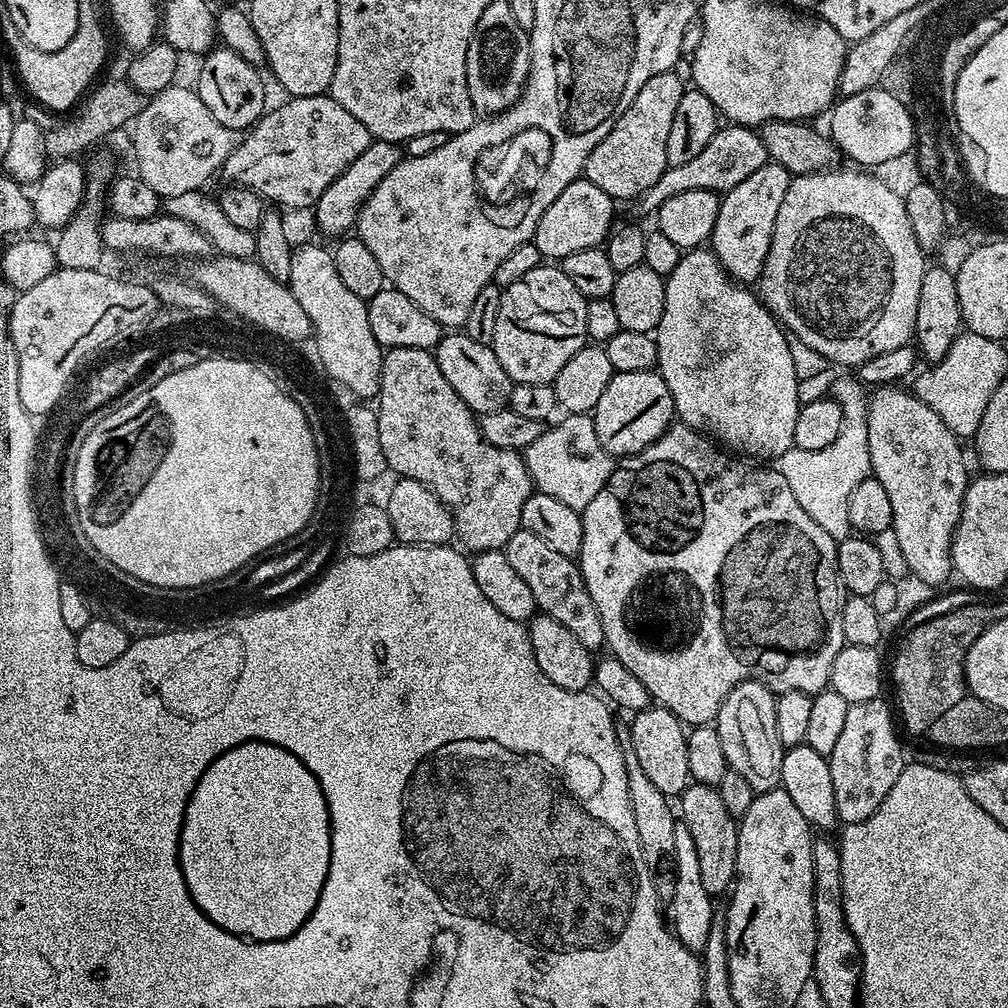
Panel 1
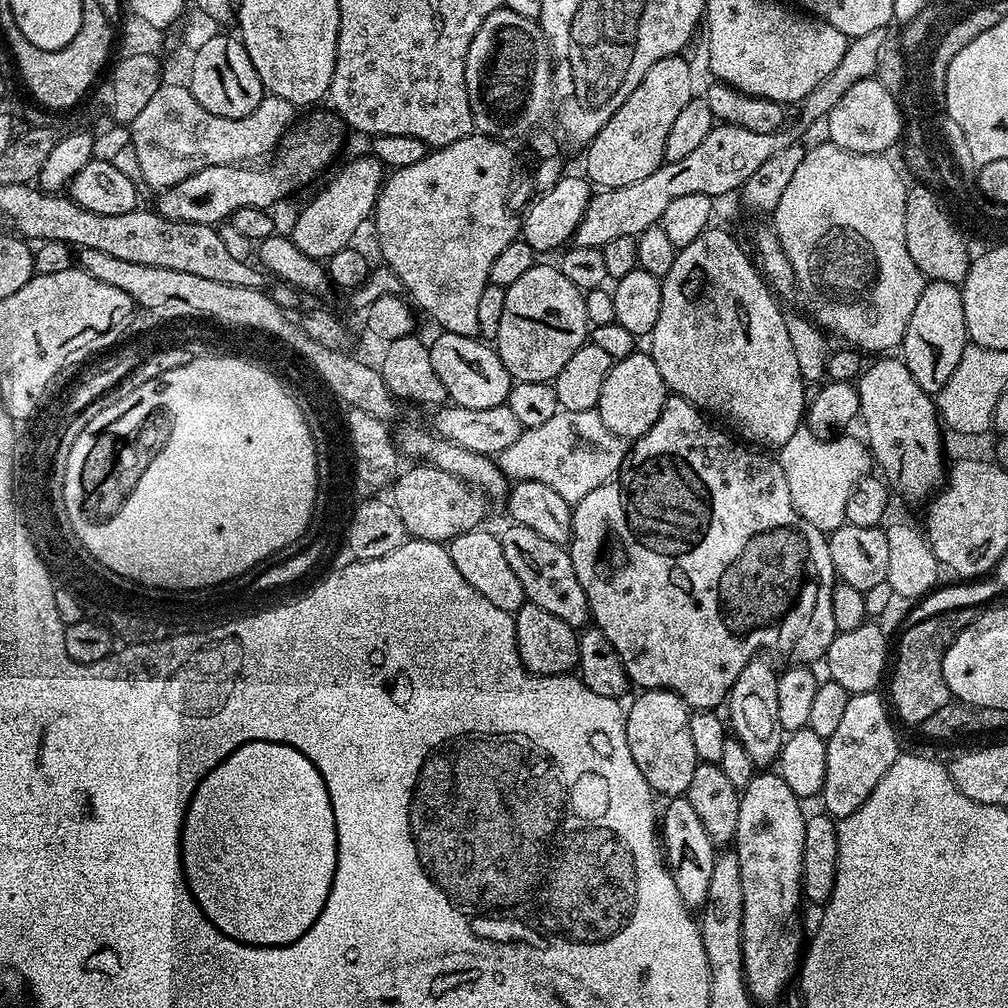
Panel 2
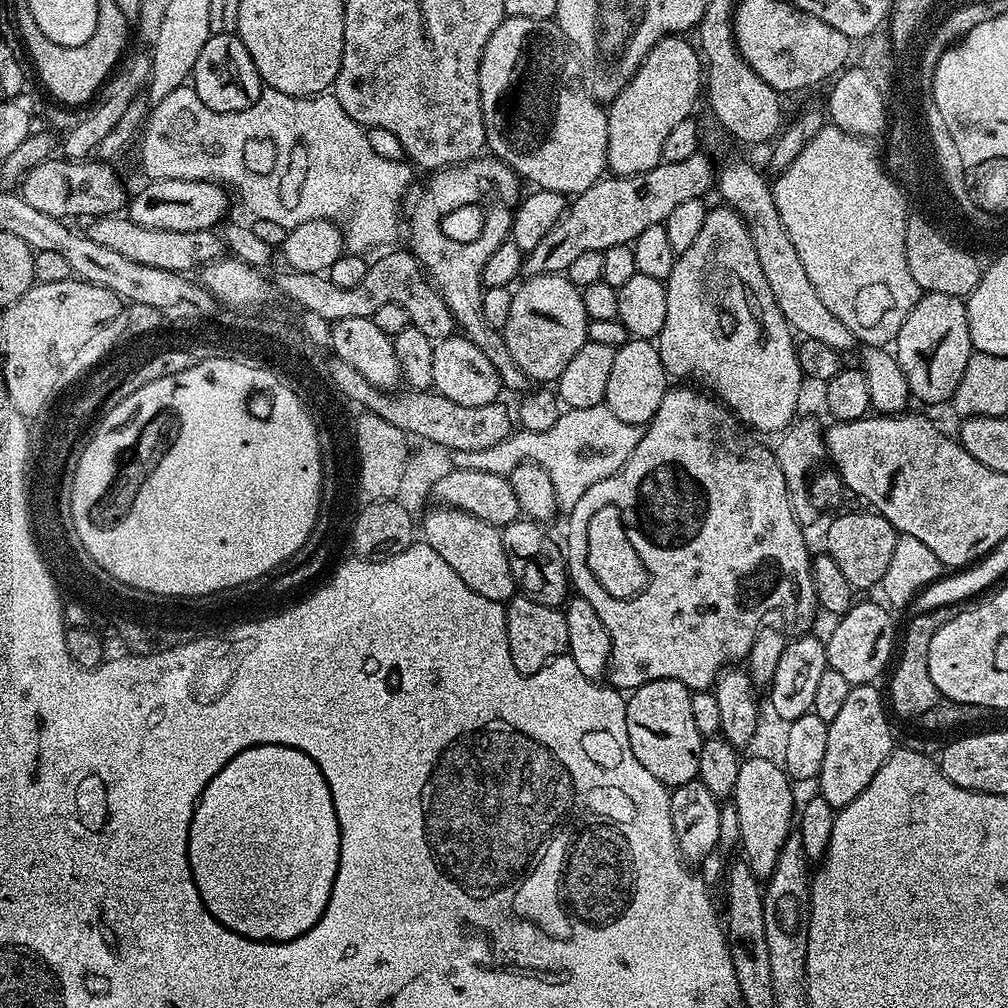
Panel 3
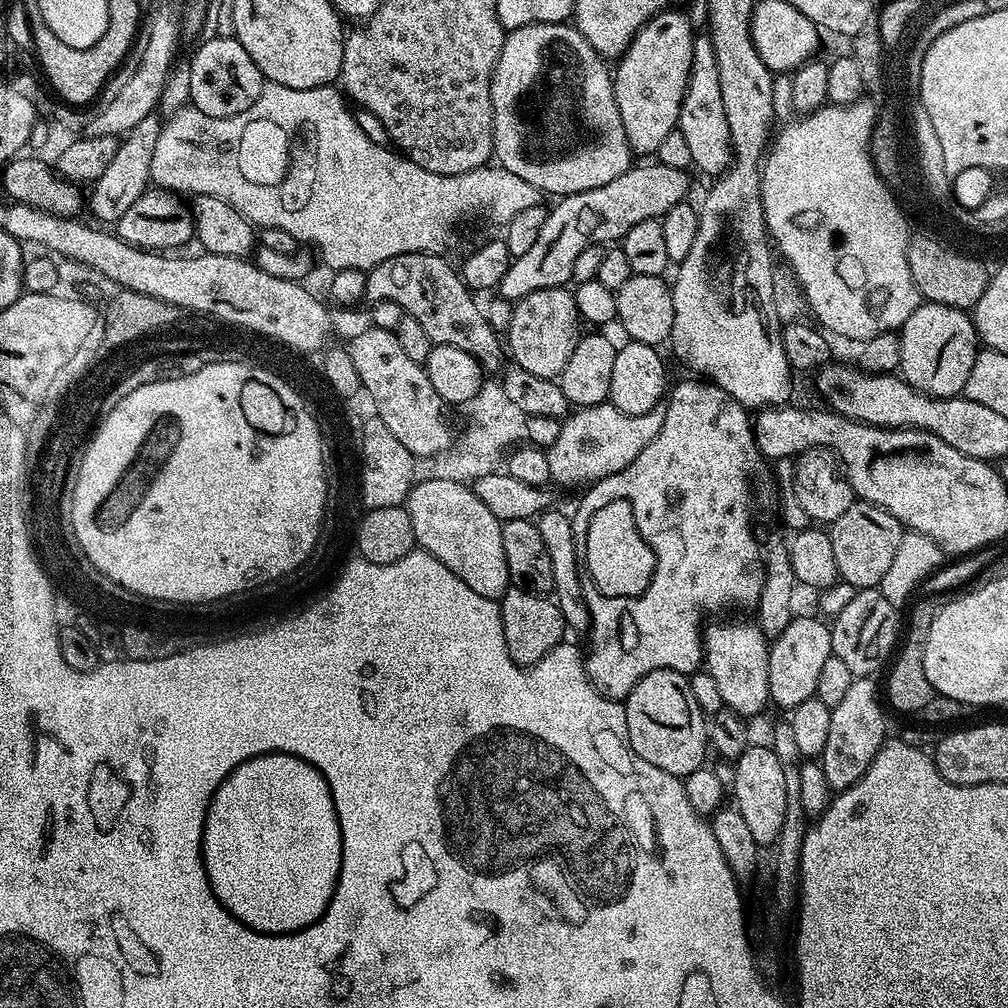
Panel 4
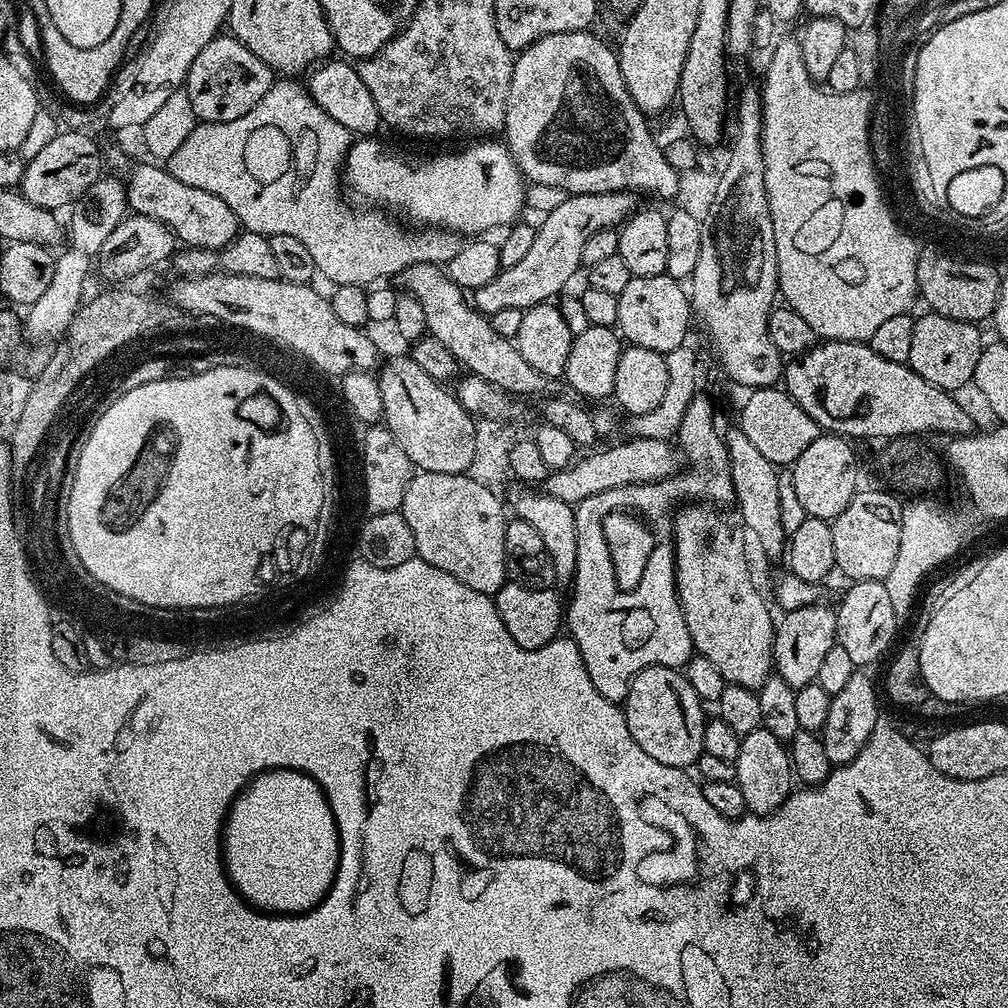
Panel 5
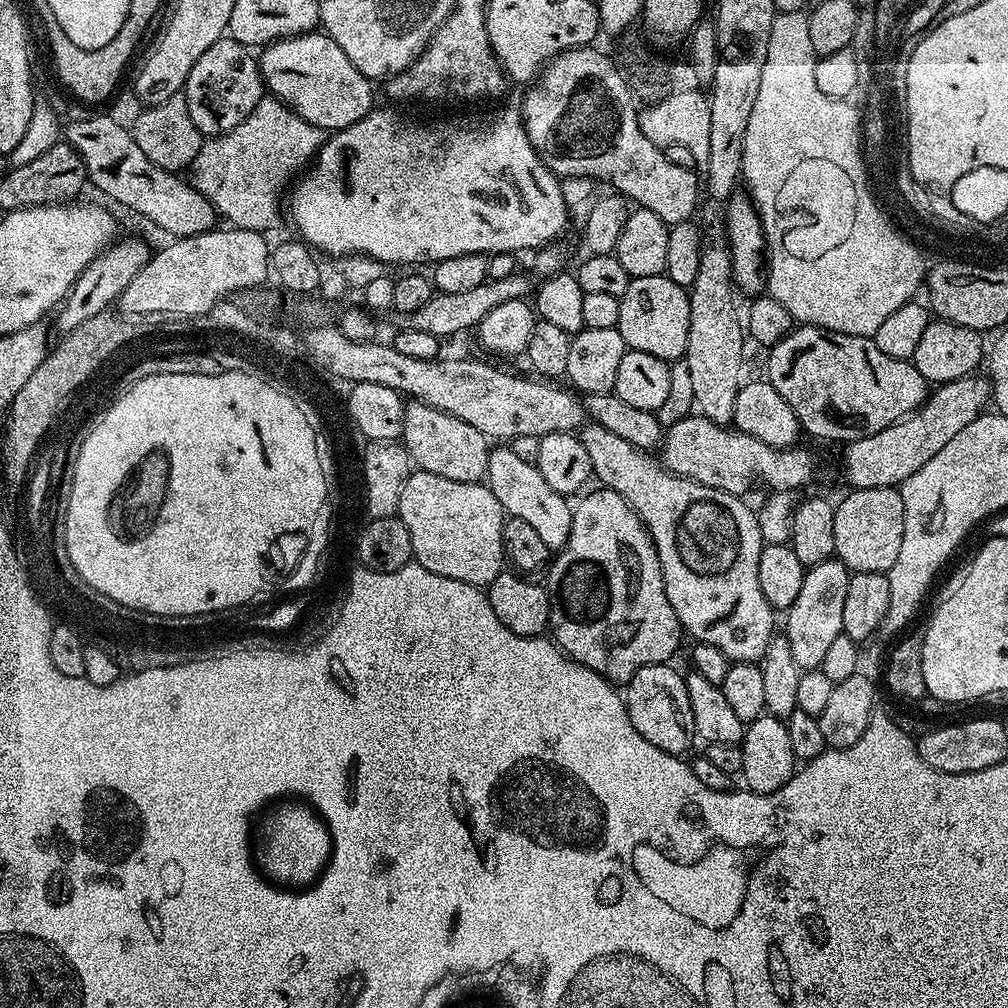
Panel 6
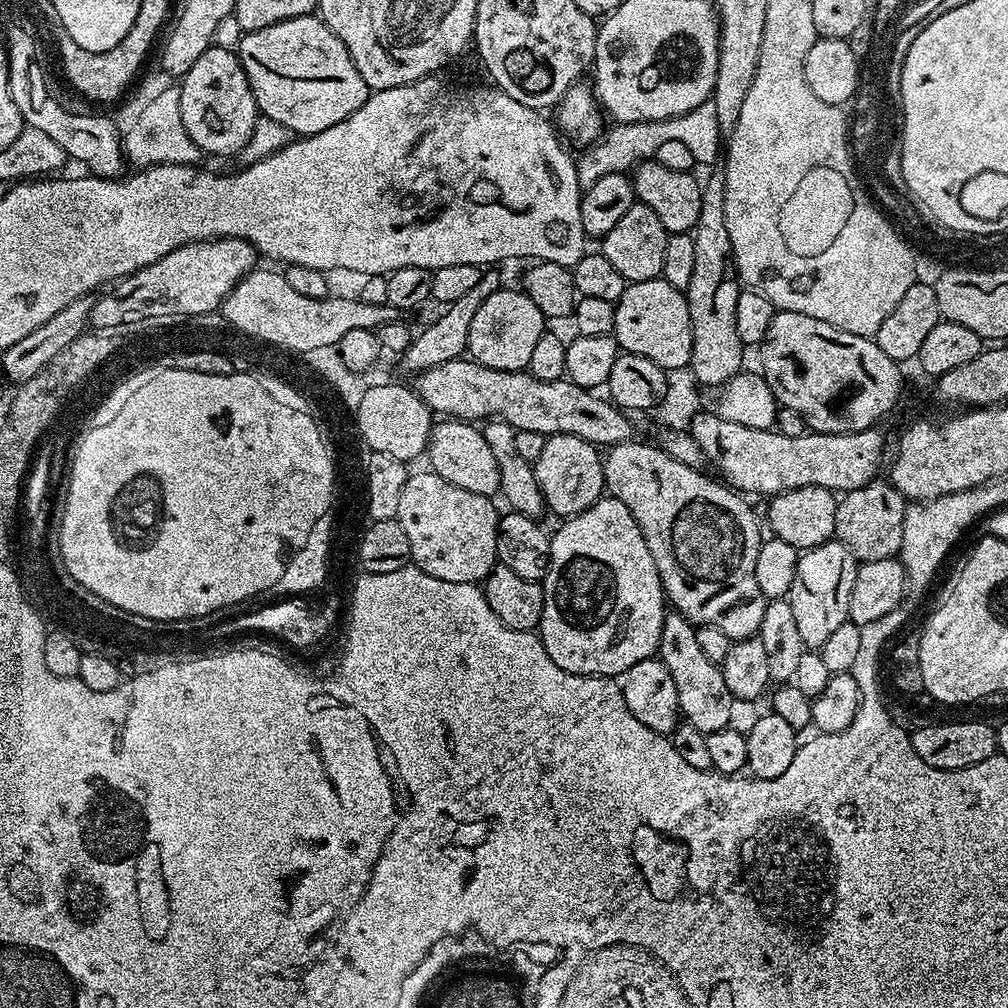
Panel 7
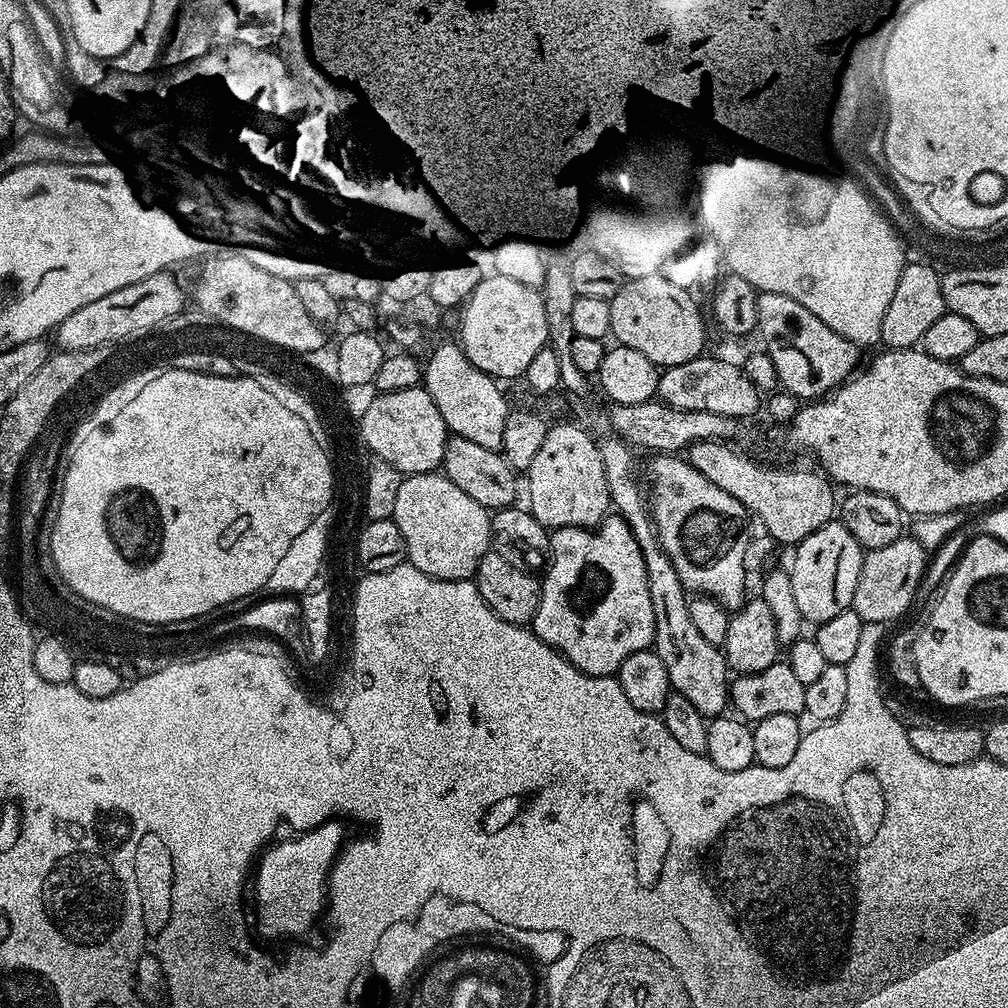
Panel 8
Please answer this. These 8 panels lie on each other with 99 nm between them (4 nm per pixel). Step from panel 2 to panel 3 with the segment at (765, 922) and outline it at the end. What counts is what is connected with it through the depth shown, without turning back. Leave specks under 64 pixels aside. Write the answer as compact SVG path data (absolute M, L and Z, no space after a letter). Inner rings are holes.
M749 755L738 770L738 782L730 800L738 810L738 824L741 827L739 847L744 850L743 859L750 870L759 878L767 878L775 870L779 851L793 831L792 787L793 781L783 767L764 758Z

